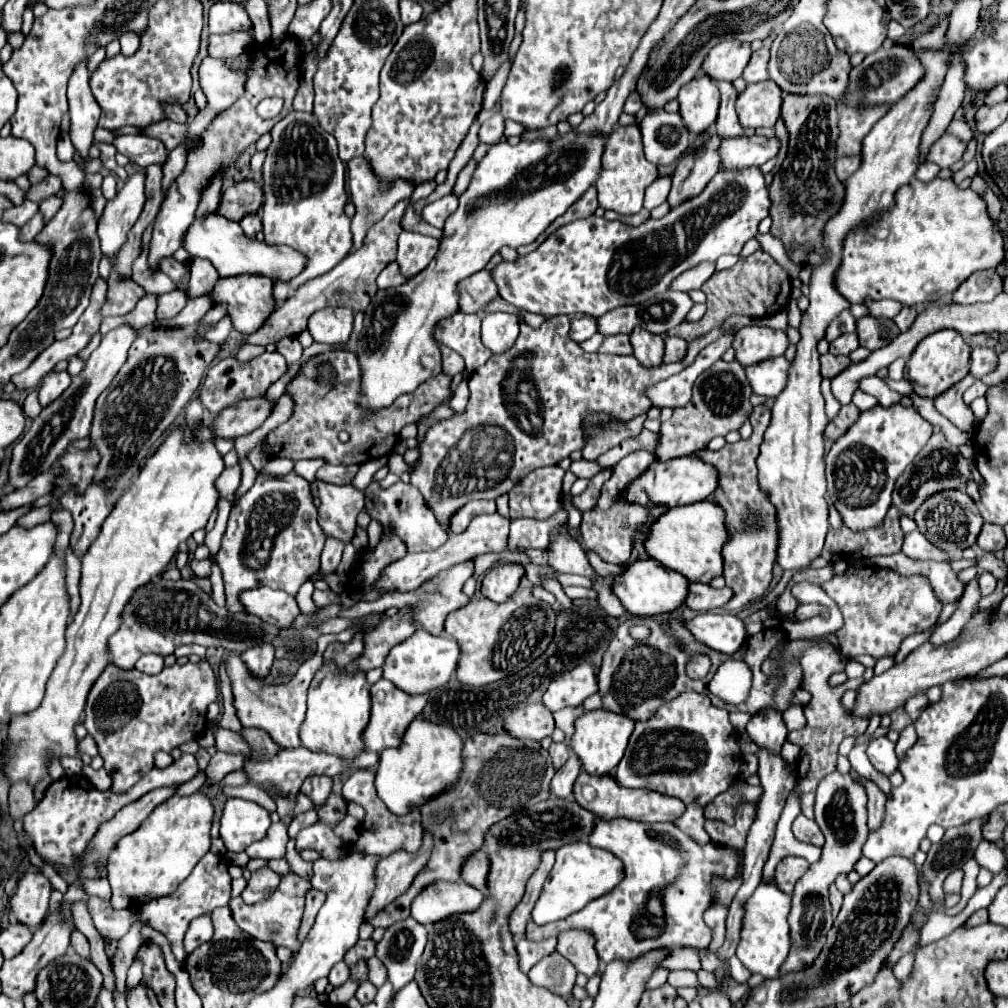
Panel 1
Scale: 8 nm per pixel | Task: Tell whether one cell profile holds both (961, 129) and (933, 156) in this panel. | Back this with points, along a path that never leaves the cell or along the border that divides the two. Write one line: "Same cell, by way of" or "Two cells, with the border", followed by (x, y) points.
Two cells, with the border (945, 134), (954, 135), (955, 137), (957, 137), (957, 139), (960, 139), (961, 141), (963, 141), (963, 143), (967, 144)

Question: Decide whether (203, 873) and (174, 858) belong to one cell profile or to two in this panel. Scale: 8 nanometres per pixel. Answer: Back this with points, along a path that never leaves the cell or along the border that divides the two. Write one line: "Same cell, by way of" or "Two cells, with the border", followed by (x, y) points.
Two cells, with the border (134, 907), (140, 906), (142, 903), (156, 897), (163, 897), (174, 893), (177, 886), (192, 873), (197, 862), (200, 862), (200, 859), (210, 852)

